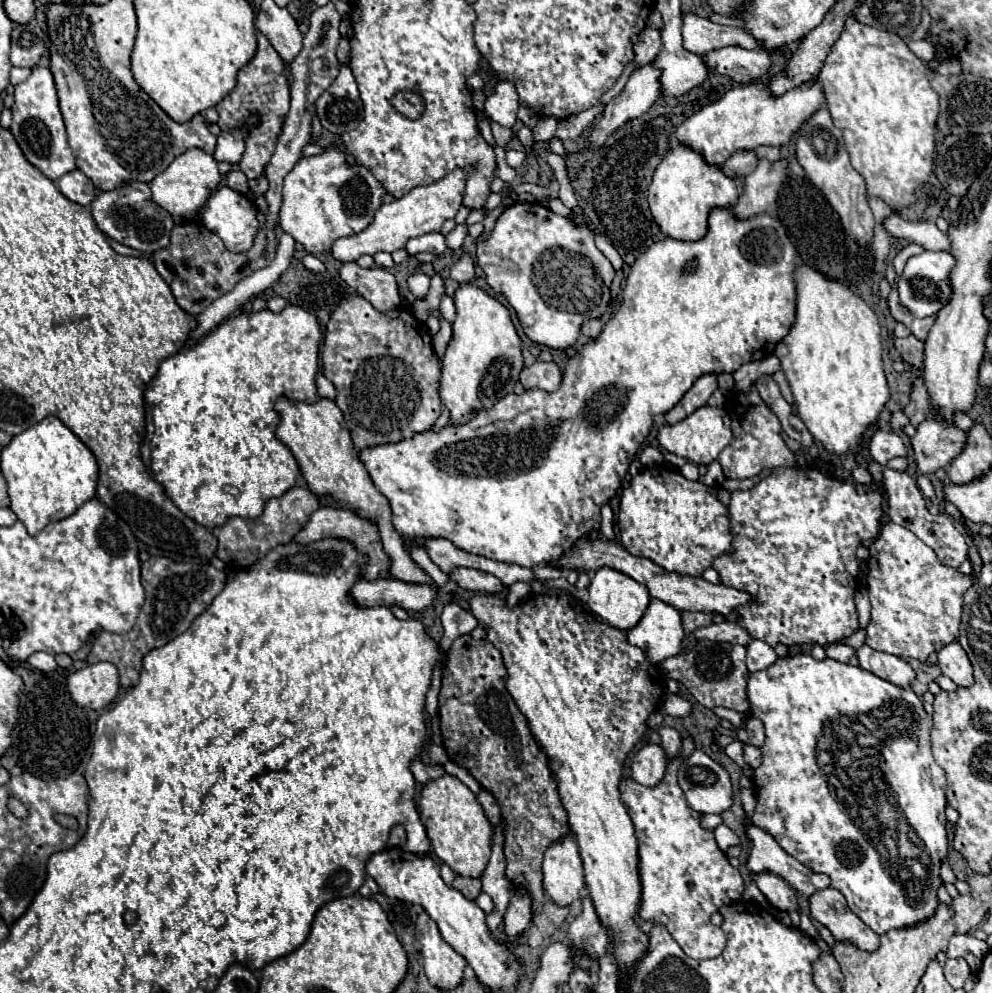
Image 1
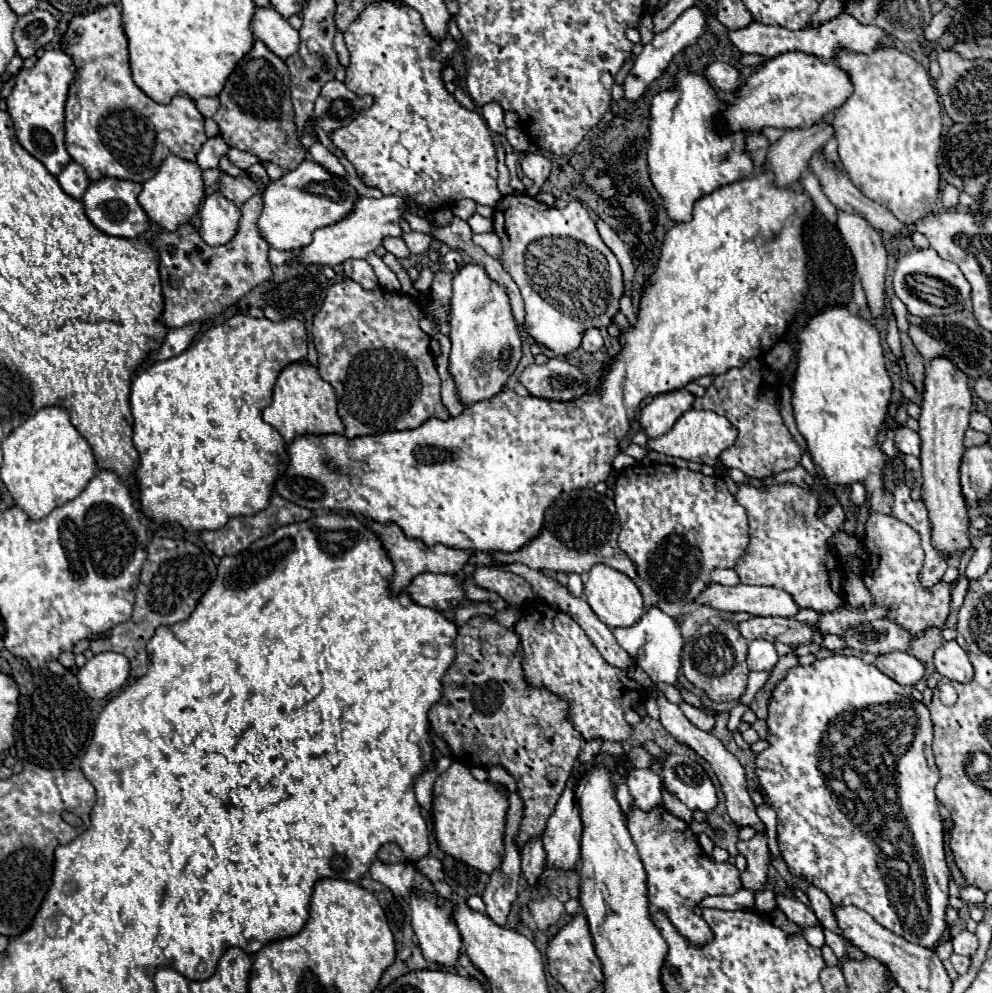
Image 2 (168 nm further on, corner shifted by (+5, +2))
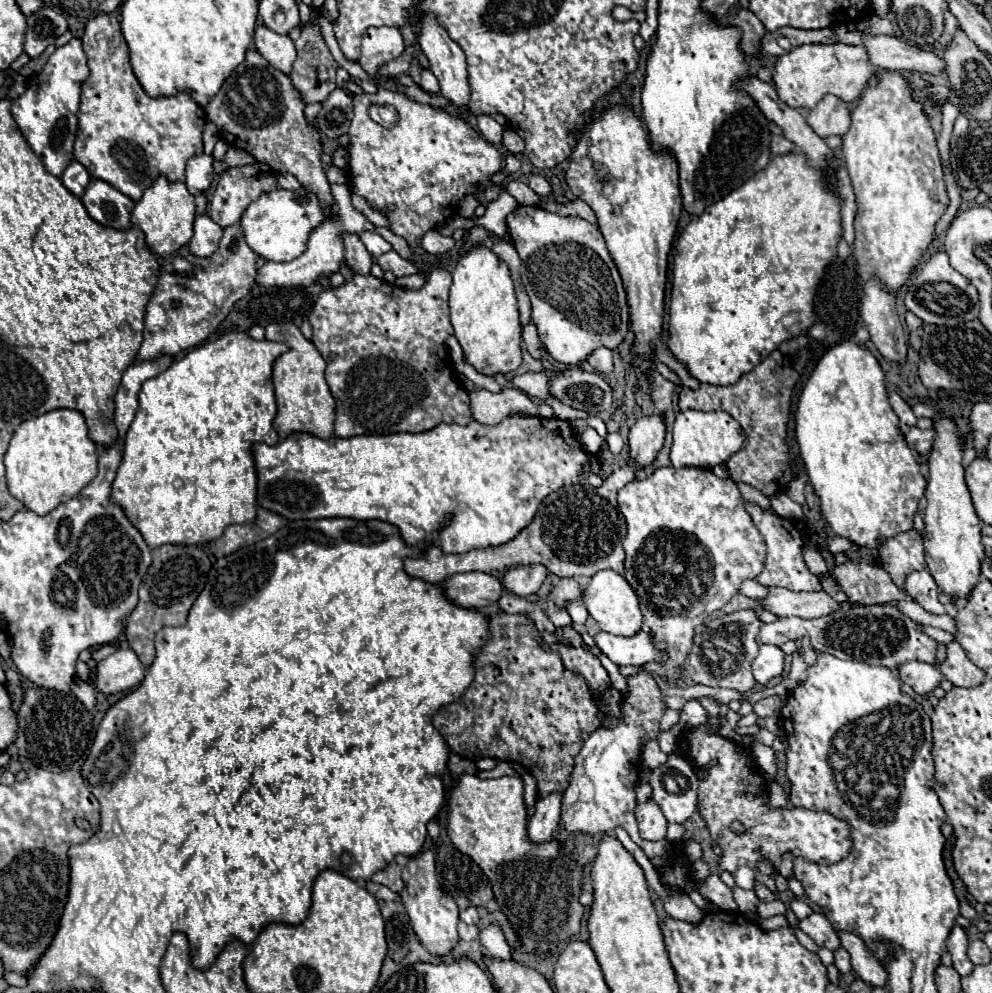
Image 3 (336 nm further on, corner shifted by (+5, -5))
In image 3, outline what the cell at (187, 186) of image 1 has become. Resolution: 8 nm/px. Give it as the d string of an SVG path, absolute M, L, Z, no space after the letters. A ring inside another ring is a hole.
M160 176L136 202L132 210L132 224L146 234L146 242L162 258L170 258L192 238L192 222L196 218L194 196L184 182L172 182L166 176Z

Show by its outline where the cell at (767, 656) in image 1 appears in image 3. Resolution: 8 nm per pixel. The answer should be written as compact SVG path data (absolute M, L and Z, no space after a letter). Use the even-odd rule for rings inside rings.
M760 646L760 654L752 662L754 680L766 686L772 678L780 676L784 670L784 654L778 646Z

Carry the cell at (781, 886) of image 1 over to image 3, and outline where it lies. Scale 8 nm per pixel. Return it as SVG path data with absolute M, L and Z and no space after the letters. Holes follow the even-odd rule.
M812 912L810 916L802 918L798 922L800 930L804 934L808 934L818 946L826 946L830 950L836 950L840 946L840 940L838 940L838 934L834 930L834 926L828 922L828 918L822 914L822 912Z

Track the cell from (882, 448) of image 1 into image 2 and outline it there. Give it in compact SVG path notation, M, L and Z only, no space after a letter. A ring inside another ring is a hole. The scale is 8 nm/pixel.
M900 427L898 433L896 433L896 447L902 451L902 453L910 453L910 455L920 455L920 437L916 431L912 431L910 427Z

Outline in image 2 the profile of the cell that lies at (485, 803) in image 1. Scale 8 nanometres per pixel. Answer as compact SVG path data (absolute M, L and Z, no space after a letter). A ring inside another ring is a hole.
M500 766L491 767L488 769L488 781L491 783L500 783L500 781L506 781L506 783L503 783L506 785L509 789L510 787L514 787L514 791L516 790L516 783L514 779L514 783L508 783L508 775L506 775L506 770Z

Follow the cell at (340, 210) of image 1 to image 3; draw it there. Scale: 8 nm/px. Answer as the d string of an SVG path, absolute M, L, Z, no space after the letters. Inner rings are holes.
M306 186L298 188L296 192L278 188L278 190L272 190L272 192L264 192L258 200L254 200L248 206L248 210L244 212L240 224L244 228L244 236L246 236L248 246L254 252L258 252L258 256L262 256L266 260L272 260L272 262L288 262L288 260L294 260L294 258L298 258L300 254L306 252L306 242L308 242L310 232L314 228L318 228L328 216L330 216L330 208L322 208L318 196L312 190L308 190Z

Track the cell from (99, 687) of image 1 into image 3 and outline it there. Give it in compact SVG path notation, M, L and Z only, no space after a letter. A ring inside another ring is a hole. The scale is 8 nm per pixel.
M124 648L98 662L94 670L94 686L100 694L126 692L138 686L144 674L146 670L138 656L130 648Z

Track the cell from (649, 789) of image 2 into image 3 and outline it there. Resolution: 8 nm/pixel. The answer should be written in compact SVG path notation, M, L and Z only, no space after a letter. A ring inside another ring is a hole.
M648 798L636 806L636 820L640 826L640 836L644 840L664 840L666 838L666 818L660 812L660 806Z

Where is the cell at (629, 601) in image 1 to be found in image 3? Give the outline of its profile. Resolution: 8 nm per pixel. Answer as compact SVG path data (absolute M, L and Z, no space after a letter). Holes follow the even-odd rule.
M600 570L596 572L584 588L584 602L588 614L596 620L598 628L610 634L620 634L620 636L634 636L636 632L642 630L642 612L638 606L636 592L630 588L624 576L612 570Z

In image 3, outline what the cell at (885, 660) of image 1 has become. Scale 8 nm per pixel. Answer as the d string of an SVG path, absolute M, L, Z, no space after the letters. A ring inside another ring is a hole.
M916 660L900 664L896 668L896 672L898 672L900 682L912 686L914 692L920 694L920 696L930 694L944 680L944 676L938 672L938 668L934 668L932 664L916 662Z

